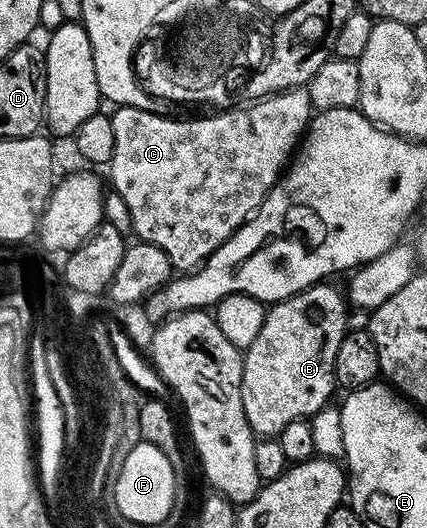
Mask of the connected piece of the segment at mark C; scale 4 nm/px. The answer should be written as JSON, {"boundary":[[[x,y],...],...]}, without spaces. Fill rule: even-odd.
{"boundary":[[[306,87],[275,93],[273,96],[255,100],[254,103],[255,105],[250,105],[247,109],[230,109],[227,113],[214,113],[211,117],[190,117],[187,121],[177,121],[174,117],[161,117],[158,111],[137,109],[127,105],[115,108],[109,114],[112,119],[112,132],[116,138],[116,151],[108,166],[110,181],[114,184],[111,185],[113,192],[118,193],[120,199],[124,199],[124,204],[128,207],[128,215],[132,215],[133,236],[139,241],[147,241],[160,247],[168,255],[171,270],[193,271],[197,269],[210,258],[212,251],[216,251],[216,247],[223,245],[248,218],[254,216],[254,212],[261,207],[262,200],[270,193],[270,188],[278,182],[278,178],[287,168],[288,162],[293,158],[312,120],[310,90]]]}

